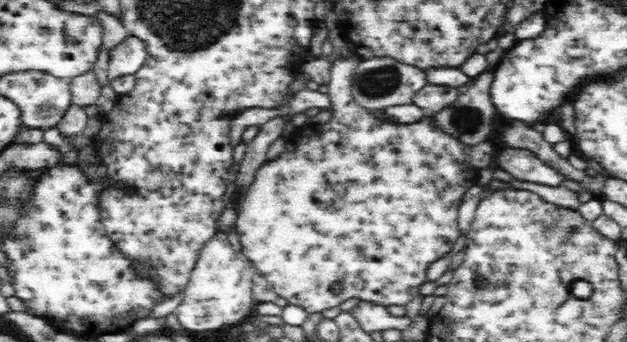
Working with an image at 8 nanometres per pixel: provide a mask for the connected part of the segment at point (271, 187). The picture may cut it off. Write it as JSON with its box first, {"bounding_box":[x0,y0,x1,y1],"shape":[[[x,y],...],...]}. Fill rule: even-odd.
{"bounding_box":[236,55,479,313],"shape":[[[337,55],[330,57],[331,60],[331,81],[328,96],[331,98],[330,108],[332,118],[319,126],[317,136],[311,136],[311,156],[303,152],[299,146],[301,142],[295,138],[287,142],[285,152],[276,159],[267,161],[259,170],[255,172],[253,184],[249,186],[247,194],[241,200],[240,214],[236,221],[236,231],[239,234],[243,252],[247,255],[252,266],[257,269],[265,280],[273,286],[273,290],[279,297],[288,301],[288,304],[301,306],[307,313],[329,310],[339,306],[341,302],[349,298],[359,298],[359,300],[382,303],[386,307],[389,305],[404,306],[413,302],[421,290],[419,286],[427,280],[427,270],[433,262],[446,255],[461,234],[458,224],[459,203],[467,187],[478,182],[479,170],[471,162],[471,147],[463,145],[459,140],[443,134],[442,130],[430,125],[431,117],[415,124],[402,124],[383,119],[377,119],[368,109],[358,106],[352,96],[352,79],[357,72],[357,66],[361,64],[362,58],[353,55]],[[339,282],[341,292],[335,294],[331,291],[331,284]]]}

